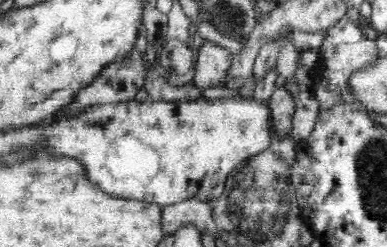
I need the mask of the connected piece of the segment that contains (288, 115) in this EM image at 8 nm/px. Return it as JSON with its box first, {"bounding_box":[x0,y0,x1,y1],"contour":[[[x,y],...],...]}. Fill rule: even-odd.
{"bounding_box":[268,87,296,141],"contour":[[[285,87],[276,88],[268,101],[271,141],[281,141],[292,135],[296,102]]]}

